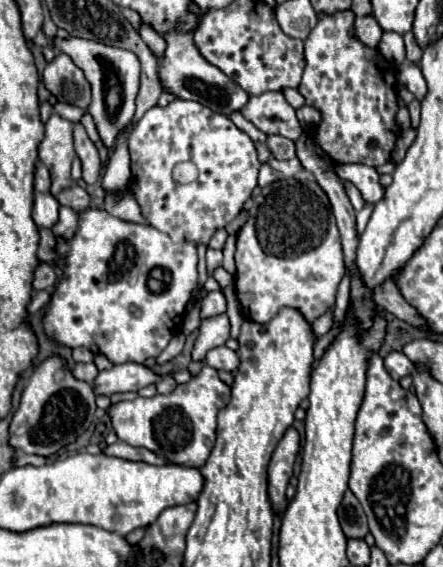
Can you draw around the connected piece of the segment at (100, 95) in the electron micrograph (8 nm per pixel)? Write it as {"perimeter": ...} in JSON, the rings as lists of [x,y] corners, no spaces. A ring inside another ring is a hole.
{"perimeter":[[[55,38],[55,46],[59,46],[71,60],[83,70],[87,82],[93,90],[93,100],[89,104],[89,114],[95,120],[99,136],[107,148],[115,146],[115,140],[131,126],[135,114],[135,98],[139,92],[139,60],[133,52],[105,46],[101,42],[83,40],[83,38]]]}

